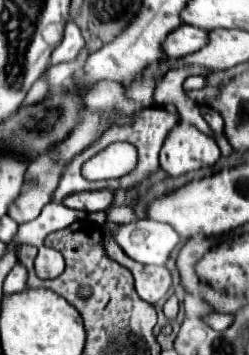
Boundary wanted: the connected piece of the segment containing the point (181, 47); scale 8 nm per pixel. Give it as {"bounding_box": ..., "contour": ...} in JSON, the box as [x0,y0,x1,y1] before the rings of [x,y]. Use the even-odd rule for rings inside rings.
{"bounding_box":[162,24,208,58],"contour":[[[180,24],[176,30],[172,30],[164,38],[162,50],[170,58],[182,58],[186,54],[192,54],[194,50],[200,50],[206,44],[206,38],[208,38],[206,30],[200,30],[188,24]]]}

